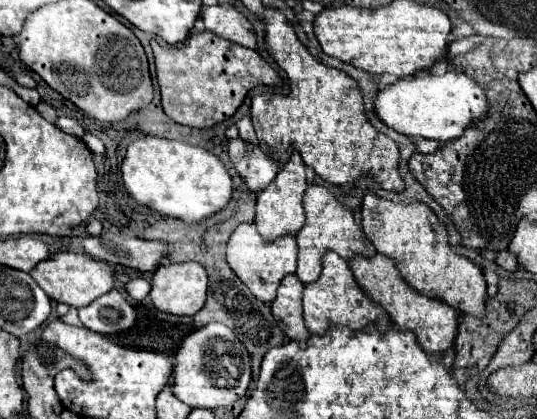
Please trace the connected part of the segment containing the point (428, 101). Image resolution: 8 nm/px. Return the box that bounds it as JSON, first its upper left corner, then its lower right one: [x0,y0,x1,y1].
[373,71,487,141]

